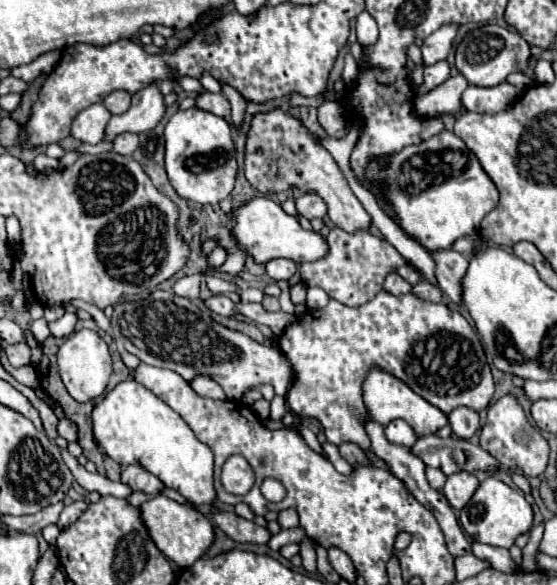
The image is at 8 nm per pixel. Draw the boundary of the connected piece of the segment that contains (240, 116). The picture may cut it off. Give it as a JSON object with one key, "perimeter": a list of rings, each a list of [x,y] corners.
{"perimeter":[[[223,84],[223,96],[231,102],[231,110],[233,110],[233,126],[239,130],[241,124],[243,124],[243,120],[245,120],[247,102],[243,100],[243,96],[241,96],[237,90],[233,90],[233,88],[227,86],[227,84]]]}

